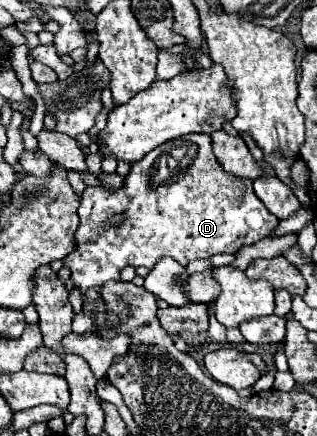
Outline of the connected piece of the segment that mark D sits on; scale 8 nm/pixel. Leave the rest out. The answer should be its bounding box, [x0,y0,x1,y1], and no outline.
[62,134,278,294]

